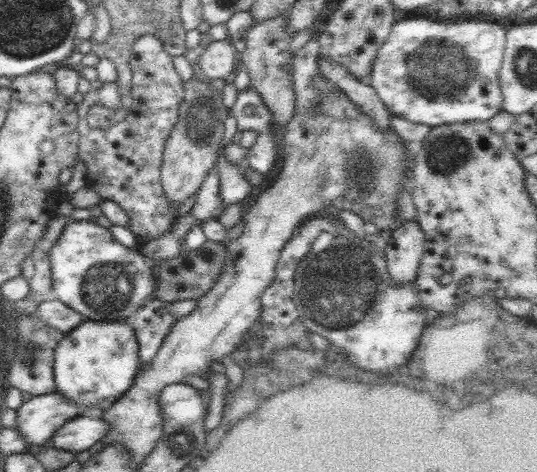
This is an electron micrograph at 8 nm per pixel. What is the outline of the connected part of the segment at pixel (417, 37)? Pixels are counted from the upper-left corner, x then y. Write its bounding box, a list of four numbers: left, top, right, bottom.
[370,18,506,128]

